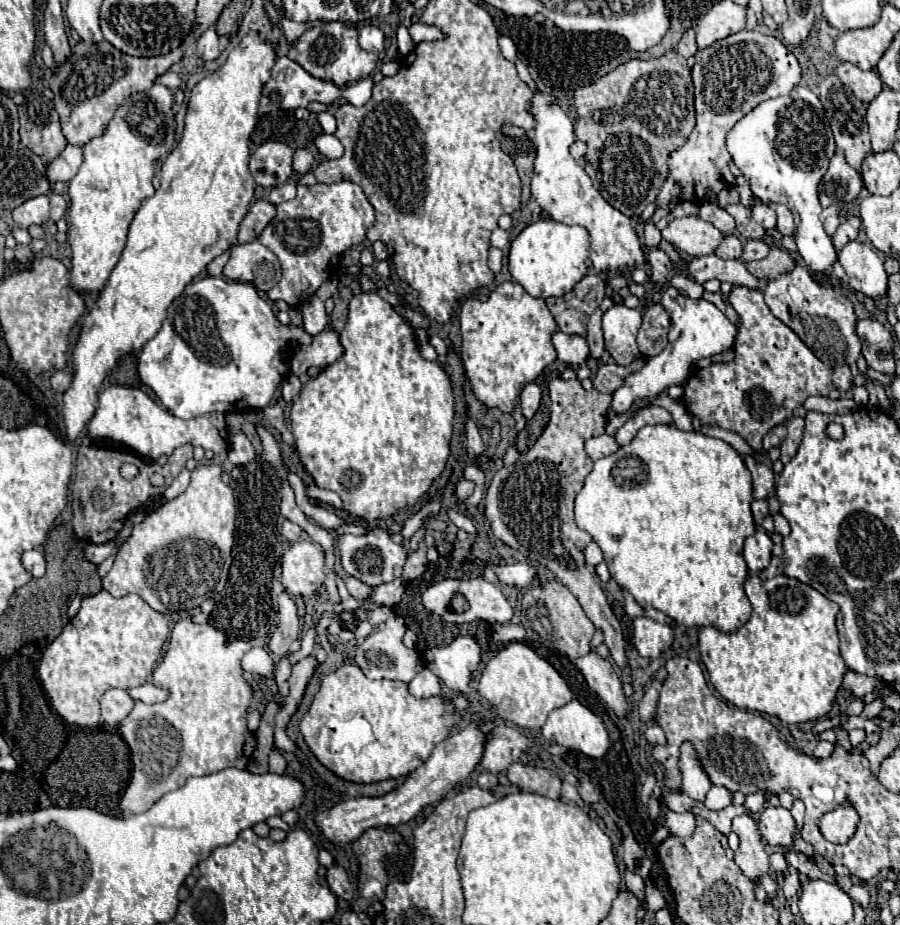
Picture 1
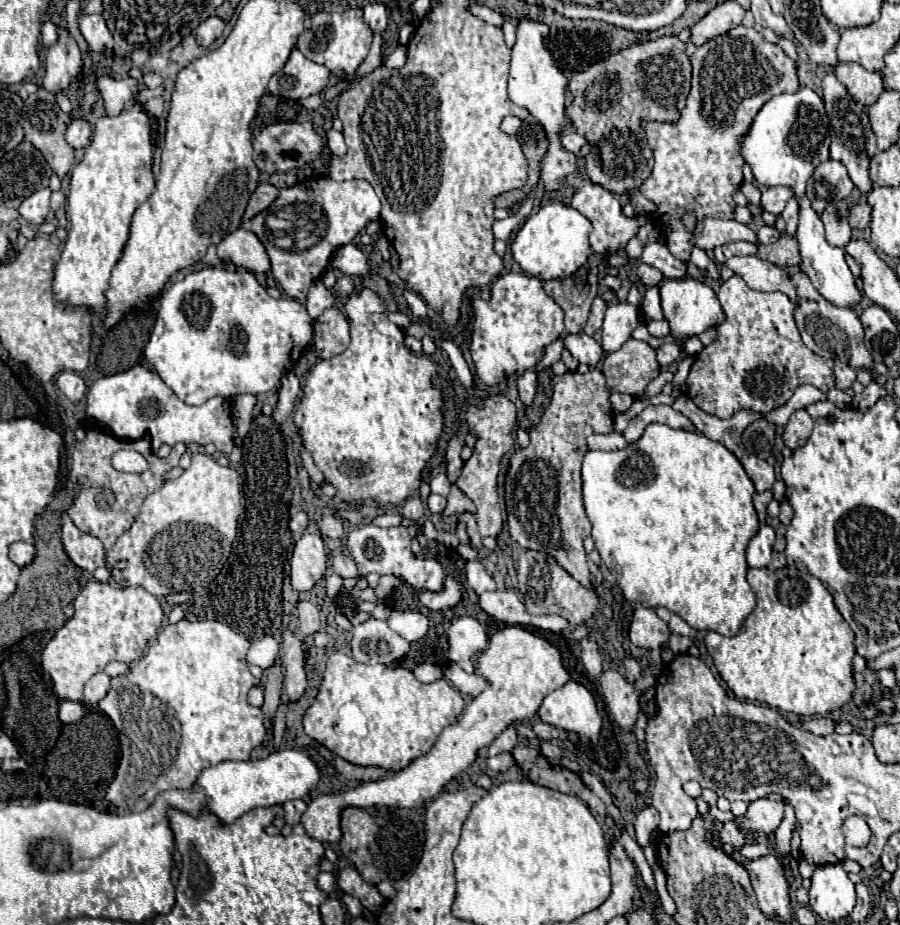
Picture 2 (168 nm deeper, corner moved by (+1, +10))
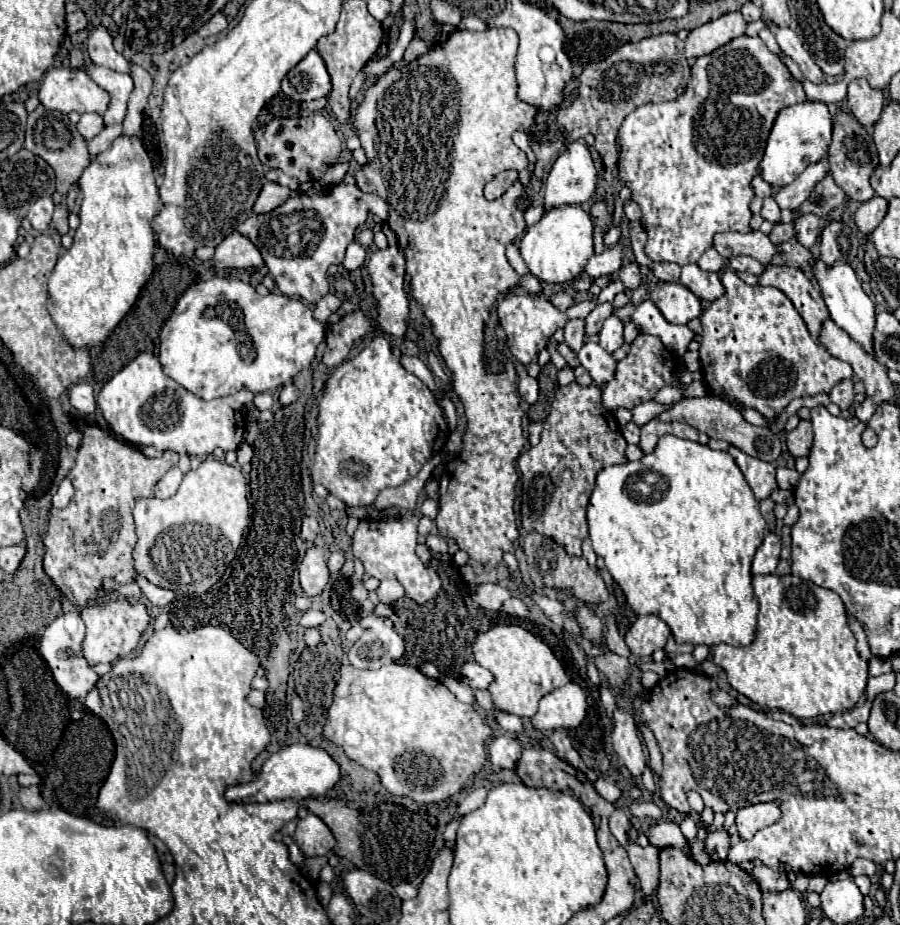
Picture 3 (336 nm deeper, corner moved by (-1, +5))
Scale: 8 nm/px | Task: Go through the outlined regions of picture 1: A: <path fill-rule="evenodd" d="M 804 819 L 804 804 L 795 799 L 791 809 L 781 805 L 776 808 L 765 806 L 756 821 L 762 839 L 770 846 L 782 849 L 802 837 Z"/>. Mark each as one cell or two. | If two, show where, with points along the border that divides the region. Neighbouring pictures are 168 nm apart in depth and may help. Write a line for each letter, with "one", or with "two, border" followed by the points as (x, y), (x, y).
A: two, border (790, 809), (789, 812), (795, 822), (794, 841)

